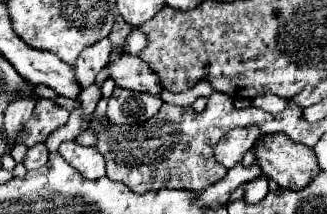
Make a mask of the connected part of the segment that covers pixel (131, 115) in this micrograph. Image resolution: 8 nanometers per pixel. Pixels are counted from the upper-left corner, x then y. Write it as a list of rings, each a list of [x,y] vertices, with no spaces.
[[[114,88],[108,98],[108,118],[112,124],[140,124],[158,114],[164,100],[154,94]]]

